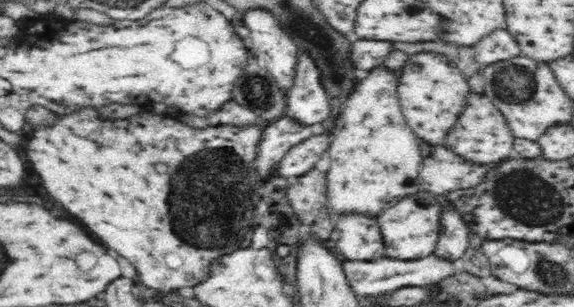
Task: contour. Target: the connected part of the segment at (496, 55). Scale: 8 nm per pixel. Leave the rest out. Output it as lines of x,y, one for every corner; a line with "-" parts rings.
495,30
489,36
481,38
481,42
475,46
475,52
475,58
481,66
521,56
517,42
511,38
507,30

